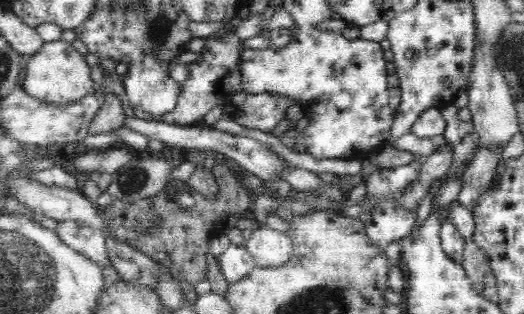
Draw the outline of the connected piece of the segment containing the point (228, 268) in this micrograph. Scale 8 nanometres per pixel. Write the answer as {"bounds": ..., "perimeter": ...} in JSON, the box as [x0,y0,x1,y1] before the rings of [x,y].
{"bounds":[217,245,257,284],"perimeter":[[[230,245],[217,259],[222,274],[230,284],[244,278],[257,267],[256,259],[243,245]]]}

